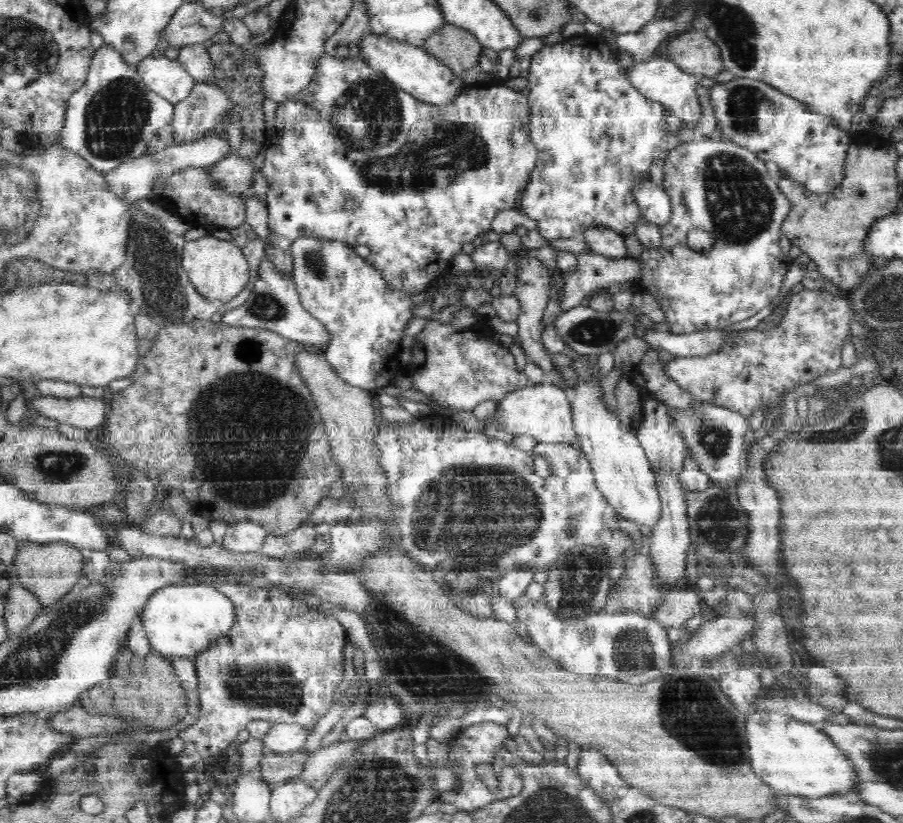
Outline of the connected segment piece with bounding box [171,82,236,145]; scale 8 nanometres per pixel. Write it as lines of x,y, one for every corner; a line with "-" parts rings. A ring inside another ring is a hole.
196,82
188,98
175,105
171,120
174,145
193,142
204,137
218,119
234,108
224,92
204,82

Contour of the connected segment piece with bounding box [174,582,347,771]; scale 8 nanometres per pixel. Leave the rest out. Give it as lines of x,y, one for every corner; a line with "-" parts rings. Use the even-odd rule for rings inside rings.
216,582
213,586
216,588
216,591
223,593
224,596
232,601
232,605
235,606
237,619
235,626
230,628
226,635
216,639
202,652
193,656
196,672
199,676
198,691
201,712
197,722
182,731
179,735
179,737
184,740
185,747
180,754
174,757
174,759
184,771
190,770
193,764
200,762
200,759
221,756
222,752
226,750
232,742
237,740
238,734
246,730
248,722
252,722
252,720
266,720
271,724
299,724
300,726
311,730
320,720
321,716
324,716
333,705
335,700
335,690
344,678
344,672
342,671
344,666
342,665
342,662
344,662
344,634
347,632
344,631
344,626
340,625
340,622
336,621
332,615
318,613
315,606
309,605
309,603
297,602
295,598
291,598
292,596
284,593
282,588
271,587
256,589
251,588
250,586
241,586
240,584
223,584
223,582

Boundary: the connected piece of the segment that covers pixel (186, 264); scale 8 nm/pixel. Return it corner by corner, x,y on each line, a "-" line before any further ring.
210,233
184,244
180,263
193,287
210,302
225,303
238,296
248,282
248,263
242,249
232,240
221,240

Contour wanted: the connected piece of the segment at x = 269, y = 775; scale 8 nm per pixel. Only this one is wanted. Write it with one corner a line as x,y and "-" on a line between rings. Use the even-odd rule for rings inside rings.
301,750
292,754
274,754
268,751
262,757
258,773
261,779
272,789
290,779
296,779
303,771
304,763
307,762
306,755

